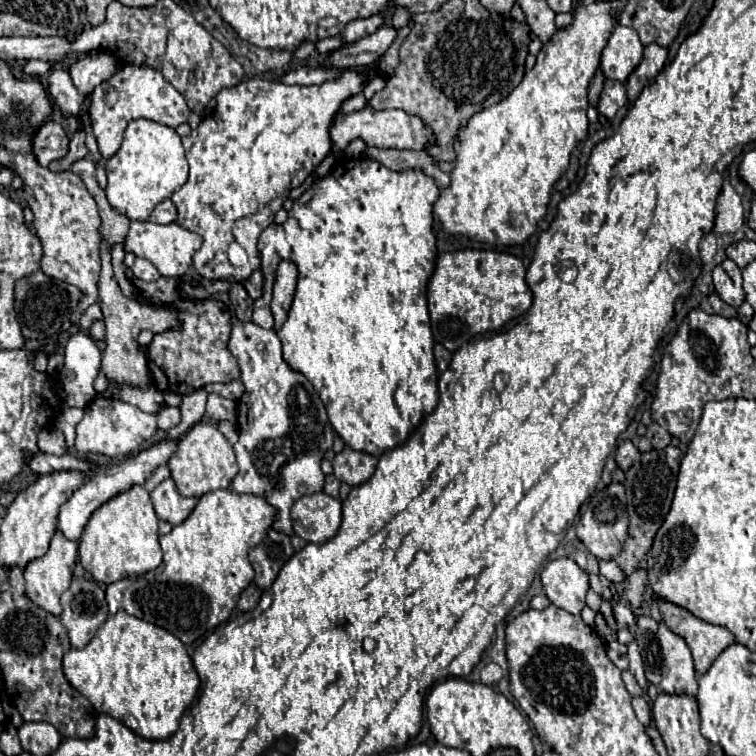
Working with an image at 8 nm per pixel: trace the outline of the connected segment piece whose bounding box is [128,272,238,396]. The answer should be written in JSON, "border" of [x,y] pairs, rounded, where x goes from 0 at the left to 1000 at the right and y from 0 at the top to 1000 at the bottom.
{"border":[[[169,360],[169,368],[175,368],[183,392],[204,405],[220,405],[235,413],[238,431],[204,442],[201,452],[193,458],[193,474],[196,487],[201,492],[204,511],[212,519],[230,519],[238,524],[246,524],[262,513],[270,513],[280,505],[307,505],[315,500],[315,479],[310,471],[304,471],[304,463],[299,460],[304,437],[307,437],[307,413],[304,407],[291,399],[286,392],[257,397],[241,389],[238,378],[249,370],[257,378],[265,373],[257,370],[254,362],[243,362],[243,368],[220,368],[214,365],[206,373],[190,373],[180,368],[175,360]]]}

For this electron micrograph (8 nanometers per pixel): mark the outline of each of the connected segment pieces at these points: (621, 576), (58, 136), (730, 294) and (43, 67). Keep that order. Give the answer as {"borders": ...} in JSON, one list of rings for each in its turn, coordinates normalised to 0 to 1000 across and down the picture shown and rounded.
{"borders":[[[[812,741],[794,743],[794,759],[802,762],[807,770],[828,770],[828,759],[823,757],[823,751]]],[[[58,161],[42,185],[42,201],[50,217],[63,220],[69,212],[79,212],[90,201],[90,177],[74,161]]],[[[958,344],[952,352],[944,354],[944,378],[947,378],[950,392],[960,402],[976,407],[984,399],[981,362],[968,344]]],[[[37,79],[32,85],[32,98],[37,98],[37,101],[58,101],[66,93],[69,93],[69,85],[56,82],[56,79]]]]}

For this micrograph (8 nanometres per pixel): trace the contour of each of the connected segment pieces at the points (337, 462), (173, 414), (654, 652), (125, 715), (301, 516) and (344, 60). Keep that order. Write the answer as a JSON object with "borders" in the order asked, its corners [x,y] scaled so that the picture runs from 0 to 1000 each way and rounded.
{"borders":[[[[455,590],[455,595],[450,601],[444,601],[444,606],[439,611],[442,630],[450,638],[458,638],[463,643],[474,643],[474,640],[484,638],[495,627],[497,614],[500,614],[497,603],[466,595],[460,590]]],[[[217,537],[209,548],[209,566],[212,569],[225,569],[238,558],[238,540],[235,537]]],[[[847,815],[844,817],[844,831],[841,831],[841,847],[847,854],[847,865],[852,873],[852,886],[854,886],[854,899],[865,907],[870,907],[870,913],[881,915],[881,918],[910,918],[910,921],[921,921],[921,892],[918,892],[918,876],[915,876],[915,865],[913,857],[907,854],[907,849],[886,836],[881,831],[878,823],[870,823],[860,815]]],[[[156,807],[151,815],[143,815],[143,820],[130,831],[127,841],[108,860],[95,857],[85,865],[85,892],[90,902],[108,921],[114,921],[132,944],[151,947],[153,952],[167,958],[177,971],[193,979],[225,976],[235,966],[235,955],[243,939],[254,931],[265,910],[265,897],[243,852],[222,833],[180,815],[172,815],[164,807]]],[[[429,651],[405,653],[386,667],[384,683],[392,709],[426,720],[444,706],[452,690],[452,664]]],[[[505,34],[495,45],[487,45],[471,56],[455,58],[447,66],[442,66],[426,87],[437,93],[455,93],[463,87],[497,85],[505,77],[505,71],[516,63],[516,58],[524,53],[524,48],[526,40],[521,34]]]]}

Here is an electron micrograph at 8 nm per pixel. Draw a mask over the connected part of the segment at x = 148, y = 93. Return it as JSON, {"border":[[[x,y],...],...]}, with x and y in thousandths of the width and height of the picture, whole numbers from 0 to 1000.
{"border":[[[167,85],[143,108],[135,108],[132,114],[127,114],[119,130],[122,135],[119,135],[116,151],[122,161],[122,175],[138,209],[146,209],[156,201],[167,164],[172,159],[196,156],[217,167],[233,169],[249,161],[249,153],[251,153],[251,143],[246,140],[246,132],[241,130],[241,124],[222,106],[217,106],[217,101],[209,93],[198,87]]]}

